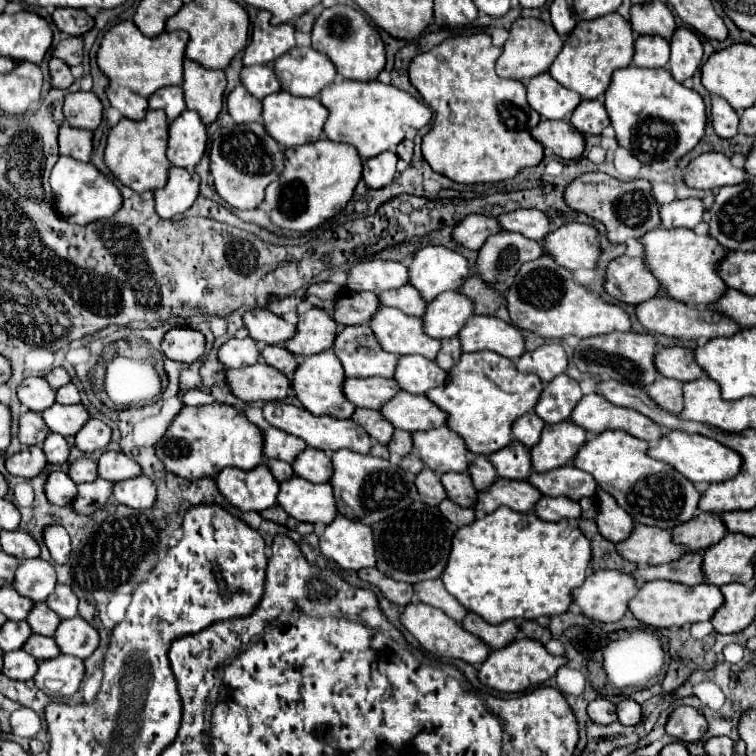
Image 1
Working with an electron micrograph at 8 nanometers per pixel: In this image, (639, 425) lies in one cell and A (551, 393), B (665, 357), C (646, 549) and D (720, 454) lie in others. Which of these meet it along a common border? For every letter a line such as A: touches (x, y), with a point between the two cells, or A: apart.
A: touches (574, 407)
B: apart
C: apart
D: touches (658, 440)

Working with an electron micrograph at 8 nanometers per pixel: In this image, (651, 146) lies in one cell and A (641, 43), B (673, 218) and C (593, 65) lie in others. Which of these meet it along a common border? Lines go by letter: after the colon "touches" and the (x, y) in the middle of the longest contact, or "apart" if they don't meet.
A: touches (652, 67)
B: apart
C: touches (610, 78)

